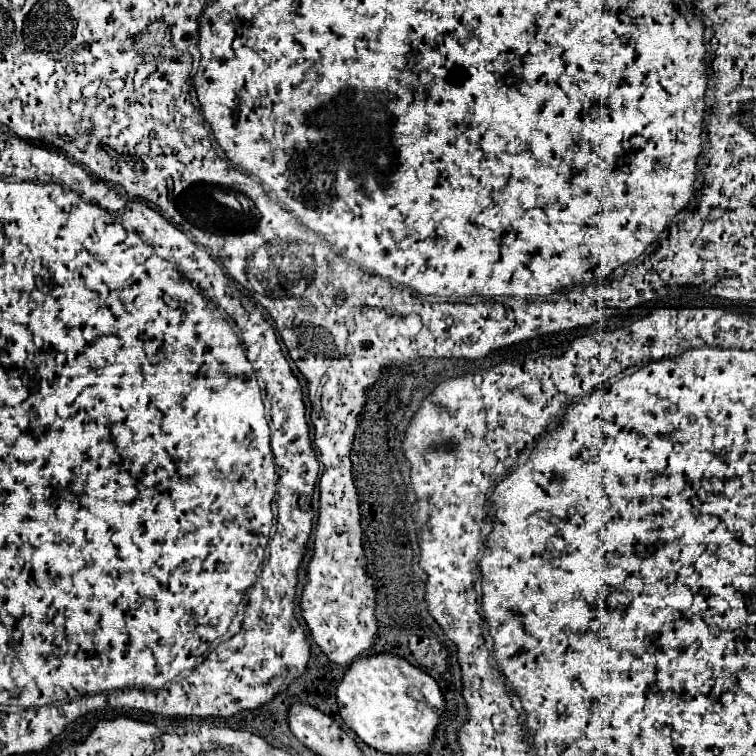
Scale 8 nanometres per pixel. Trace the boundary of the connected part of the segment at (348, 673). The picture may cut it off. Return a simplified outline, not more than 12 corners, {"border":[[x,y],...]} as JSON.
{"border":[[393,652],[349,664],[343,722],[389,754],[429,750],[437,682]]}

